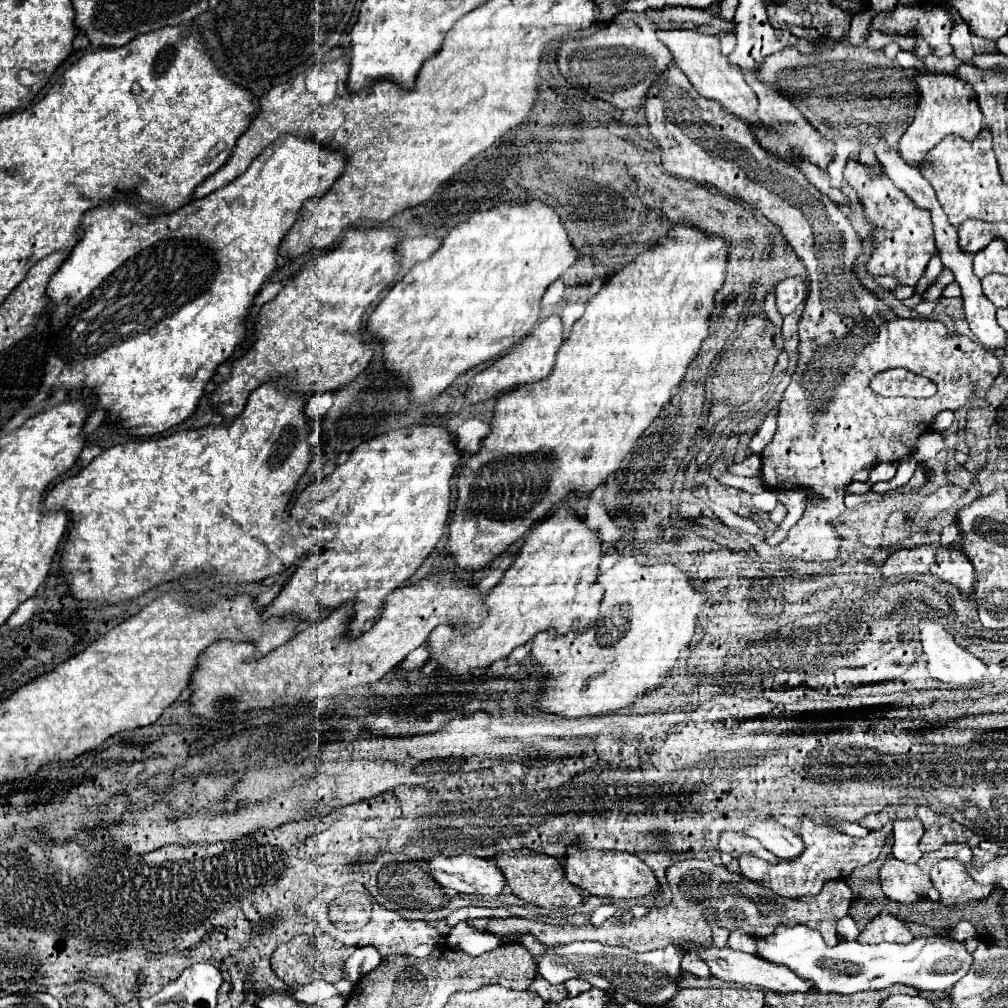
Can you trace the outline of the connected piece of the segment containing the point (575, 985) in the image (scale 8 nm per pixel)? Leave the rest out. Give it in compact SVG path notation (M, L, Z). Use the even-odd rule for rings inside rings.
M577 978L577 980L569 980L567 982L567 990L569 990L569 996L575 996L575 994L581 994L585 990L591 990L593 986L585 980L585 978Z

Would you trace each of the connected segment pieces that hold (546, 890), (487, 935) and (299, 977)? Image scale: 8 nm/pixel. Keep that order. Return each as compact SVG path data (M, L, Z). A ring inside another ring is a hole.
M515 850L509 854L497 854L495 858L489 858L489 862L495 862L495 866L501 868L503 876L507 878L509 890L529 904L535 904L547 910L581 904L581 892L571 882L567 882L567 876L563 872L563 864L559 858L551 858L547 854L535 854L533 850Z
M460 921L451 930L445 944L449 948L460 949L471 956L480 956L494 950L501 942L490 932L473 930L467 926L466 921Z
M317 934L317 936L297 936L285 944L281 944L273 956L271 956L271 966L275 970L275 974L285 980L287 984L295 982L295 984L309 984L313 980L327 980L327 982L337 982L341 980L341 964L345 958L349 958L353 954L353 946L345 946L325 934Z

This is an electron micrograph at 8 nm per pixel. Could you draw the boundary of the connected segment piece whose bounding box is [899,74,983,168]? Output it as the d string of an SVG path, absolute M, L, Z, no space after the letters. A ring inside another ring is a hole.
M919 74L917 76L917 88L919 88L919 108L915 112L913 122L909 124L907 132L901 138L899 154L903 154L903 160L911 166L921 168L923 156L939 144L945 136L955 134L961 136L967 142L973 142L975 136L983 130L983 116L975 102L975 92L969 84L957 80L955 76L941 76L941 74Z

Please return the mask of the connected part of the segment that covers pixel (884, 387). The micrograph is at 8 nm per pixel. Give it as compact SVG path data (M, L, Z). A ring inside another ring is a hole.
M891 368L879 372L871 380L871 388L879 396L909 396L909 398L929 398L937 392L937 385L925 376L915 376L911 370Z

